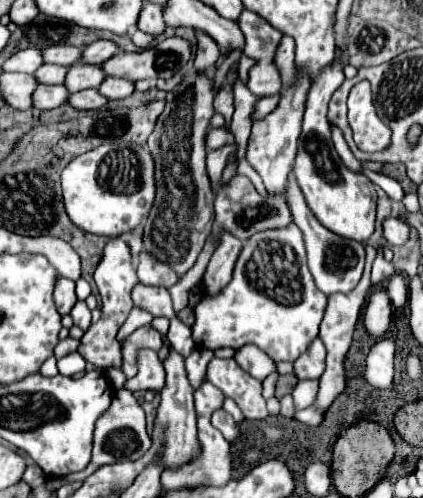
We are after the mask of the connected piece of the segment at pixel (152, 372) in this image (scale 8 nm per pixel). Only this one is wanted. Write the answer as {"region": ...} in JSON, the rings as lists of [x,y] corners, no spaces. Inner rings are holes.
{"region":[[[141,350],[137,357],[137,376],[125,382],[125,388],[131,392],[137,390],[161,390],[165,386],[163,362],[153,350]]]}

